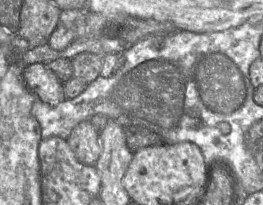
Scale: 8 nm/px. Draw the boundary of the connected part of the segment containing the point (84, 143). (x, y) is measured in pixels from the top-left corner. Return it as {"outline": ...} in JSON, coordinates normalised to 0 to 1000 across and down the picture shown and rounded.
{"outline":[[[338,585],[293,605],[255,688],[300,790],[361,810],[384,751],[380,654]]]}

